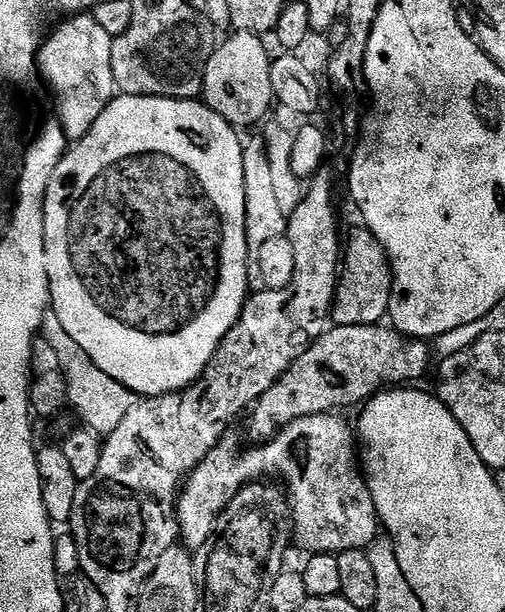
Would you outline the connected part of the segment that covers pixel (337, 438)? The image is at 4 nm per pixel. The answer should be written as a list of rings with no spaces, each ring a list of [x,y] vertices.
[[[338,412],[304,416],[282,427],[269,442],[251,445],[251,450],[238,451],[234,446],[219,444],[212,452],[208,452],[206,459],[190,471],[178,495],[176,509],[181,541],[191,547],[202,545],[205,547],[211,541],[210,533],[215,533],[222,511],[243,486],[255,480],[265,479],[267,477],[265,474],[286,474],[294,466],[294,495],[291,493],[288,498],[292,515],[293,541],[297,544],[299,542],[310,554],[340,555],[345,550],[369,548],[380,534],[378,513],[376,504],[372,504],[372,492],[366,483],[366,475],[360,469],[355,431],[351,423],[349,426],[342,416]]]

